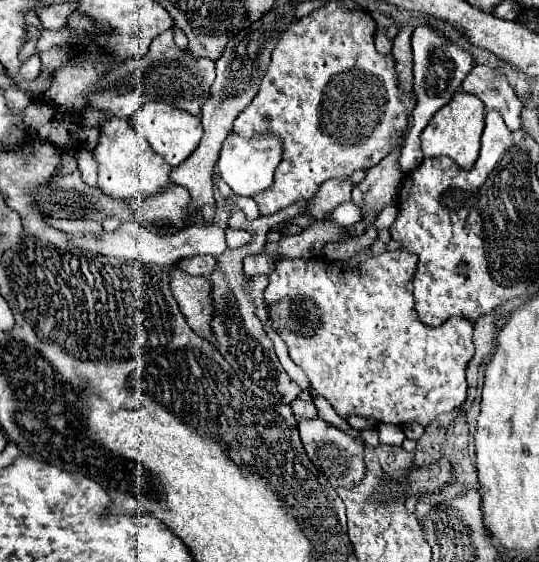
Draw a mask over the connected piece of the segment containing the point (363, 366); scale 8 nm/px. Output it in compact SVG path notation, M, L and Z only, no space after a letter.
M362 249L346 261L328 261L324 257L312 259L280 259L268 275L270 283L264 291L264 303L276 305L282 299L310 299L320 311L320 325L312 335L302 335L292 329L278 329L280 339L288 345L290 359L308 375L312 389L324 397L334 411L346 419L360 415L376 423L420 423L430 425L440 413L458 409L466 401L466 367L474 357L474 323L464 317L452 317L440 327L424 325L414 309L412 297L412 269L418 257L408 249L386 251L372 255Z

